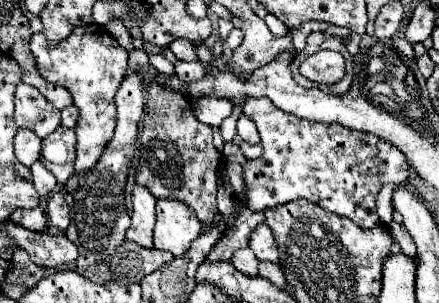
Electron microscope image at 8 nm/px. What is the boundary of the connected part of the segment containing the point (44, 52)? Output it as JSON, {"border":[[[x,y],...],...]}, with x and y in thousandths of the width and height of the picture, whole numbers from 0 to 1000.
{"border":[[[200,79],[173,92],[141,145],[128,158],[109,158],[105,119],[73,112],[68,132],[68,172],[82,191],[82,224],[87,244],[109,271],[109,277],[137,277],[164,310],[164,343],[182,363],[182,389],[173,409],[173,568],[187,568],[196,554],[210,554],[241,469],[260,442],[260,409],[264,409],[264,350],[260,350],[260,310],[269,284],[278,277],[287,251],[287,198],[292,172],[246,112],[246,99],[228,79]]]}

